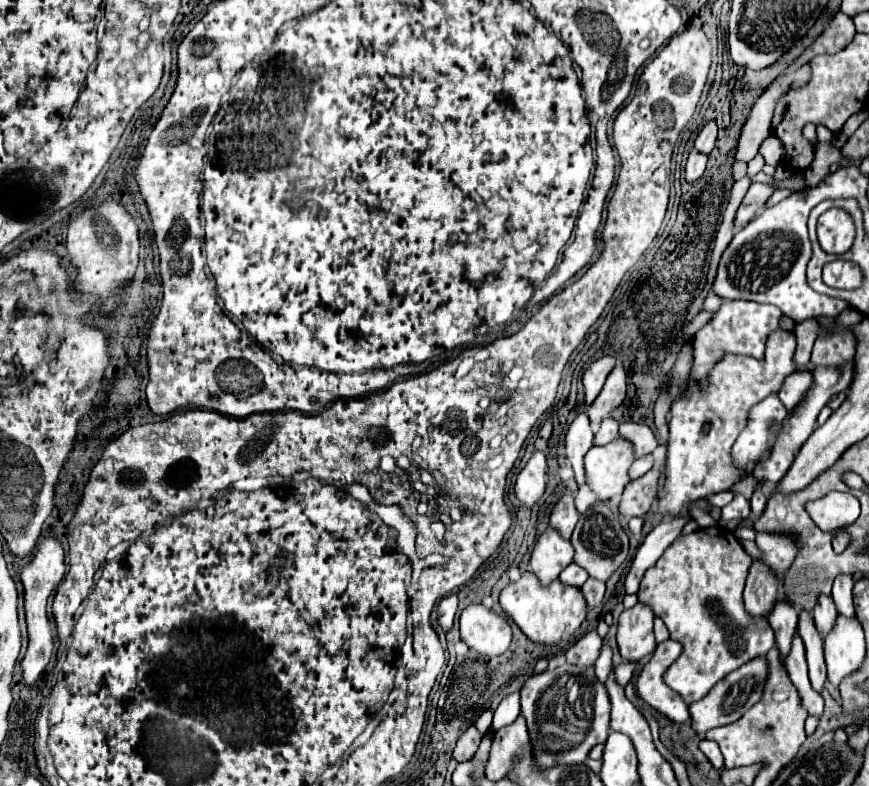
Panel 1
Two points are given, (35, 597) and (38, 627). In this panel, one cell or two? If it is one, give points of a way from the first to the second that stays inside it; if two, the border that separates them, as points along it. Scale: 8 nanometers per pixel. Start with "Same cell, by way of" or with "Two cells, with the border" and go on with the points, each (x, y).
Same cell, by way of (36, 612)

